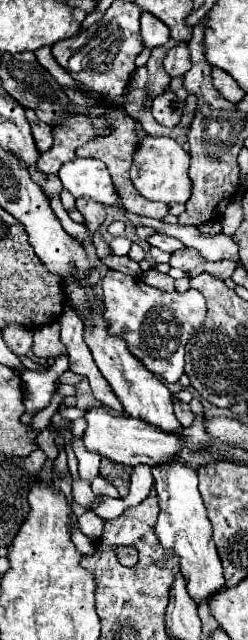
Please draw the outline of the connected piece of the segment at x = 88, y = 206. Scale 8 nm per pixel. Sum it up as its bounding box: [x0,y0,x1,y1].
[76,199,106,231]

